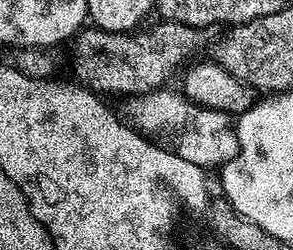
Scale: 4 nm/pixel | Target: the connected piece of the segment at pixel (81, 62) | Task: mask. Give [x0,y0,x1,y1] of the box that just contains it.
[73,20,215,95]

